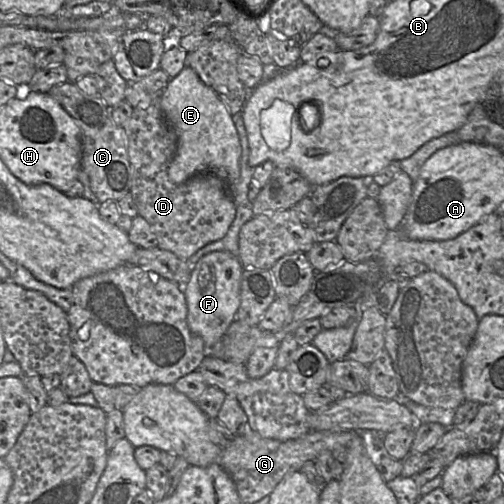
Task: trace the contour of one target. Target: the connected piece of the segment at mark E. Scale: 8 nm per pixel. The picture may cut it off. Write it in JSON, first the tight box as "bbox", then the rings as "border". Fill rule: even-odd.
{"bbox":[160,65,242,201],"border":[[[185,65],[176,77],[170,79],[160,108],[177,138],[176,152],[168,168],[169,179],[181,184],[197,174],[211,172],[225,183],[234,201],[242,149],[232,115],[225,103],[191,67]]]}

